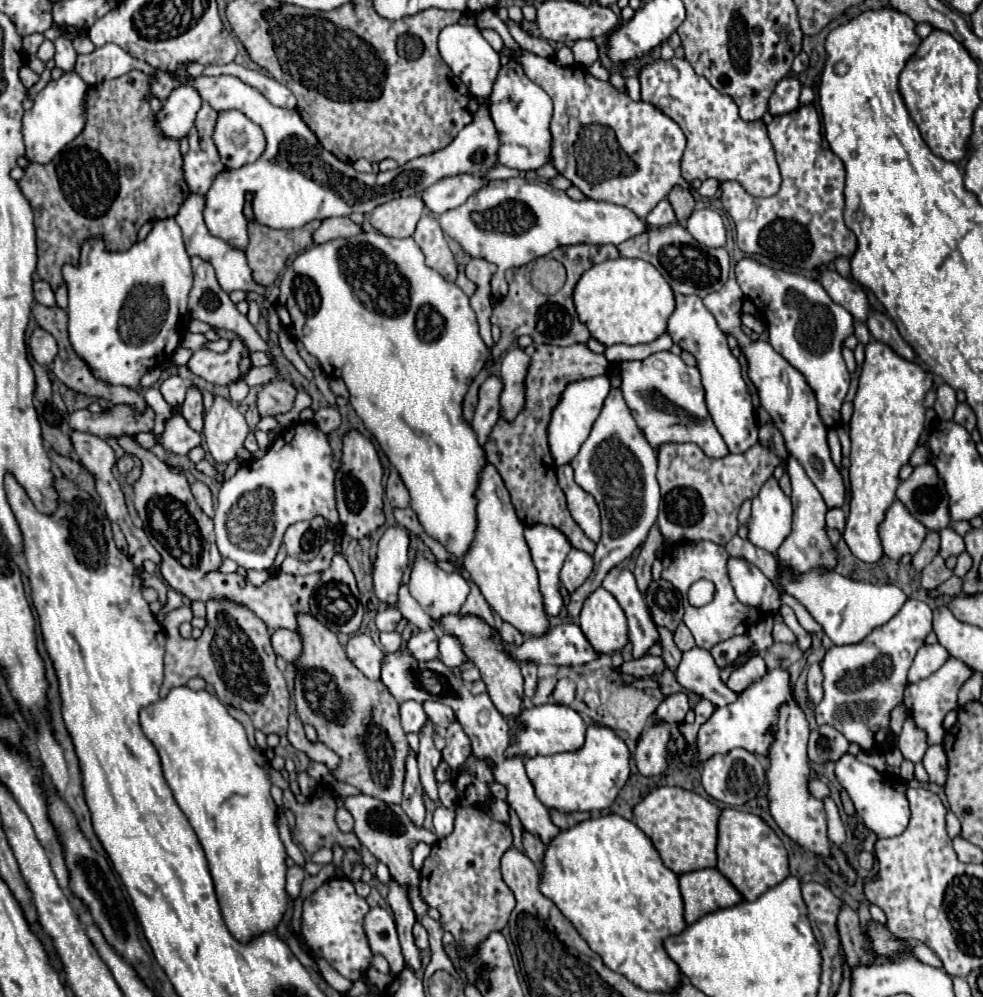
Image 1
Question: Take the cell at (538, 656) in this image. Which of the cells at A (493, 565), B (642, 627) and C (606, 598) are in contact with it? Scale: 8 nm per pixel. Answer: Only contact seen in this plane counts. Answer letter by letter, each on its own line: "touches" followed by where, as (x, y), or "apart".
A: touches (542, 634)
B: apart
C: touches (587, 639)

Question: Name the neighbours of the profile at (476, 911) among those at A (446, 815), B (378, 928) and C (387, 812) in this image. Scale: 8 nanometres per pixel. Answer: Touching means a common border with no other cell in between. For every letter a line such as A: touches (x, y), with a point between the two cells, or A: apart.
A: touches (450, 832)
B: apart
C: touches (420, 892)

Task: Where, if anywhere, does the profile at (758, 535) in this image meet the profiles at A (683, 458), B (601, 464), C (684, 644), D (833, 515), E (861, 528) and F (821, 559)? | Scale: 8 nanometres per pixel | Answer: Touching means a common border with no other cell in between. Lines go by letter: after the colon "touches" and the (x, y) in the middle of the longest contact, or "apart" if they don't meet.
A: touches (761, 486)
B: apart
C: apart
D: apart
E: apart
F: touches (791, 525)

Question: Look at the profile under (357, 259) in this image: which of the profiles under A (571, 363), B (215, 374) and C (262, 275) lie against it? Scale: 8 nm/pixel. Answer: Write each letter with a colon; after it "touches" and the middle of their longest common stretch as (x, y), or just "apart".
A: touches (484, 454)
B: apart
C: touches (291, 259)

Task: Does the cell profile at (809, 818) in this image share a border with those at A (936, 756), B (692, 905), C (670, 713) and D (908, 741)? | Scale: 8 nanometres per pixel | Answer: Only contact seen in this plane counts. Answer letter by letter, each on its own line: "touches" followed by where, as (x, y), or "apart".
A: apart
B: apart
C: apart
D: apart

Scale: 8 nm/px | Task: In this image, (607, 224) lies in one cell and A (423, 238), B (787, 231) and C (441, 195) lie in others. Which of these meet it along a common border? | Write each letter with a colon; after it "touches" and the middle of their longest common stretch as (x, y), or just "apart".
A: touches (441, 227)
B: apart
C: touches (463, 202)

